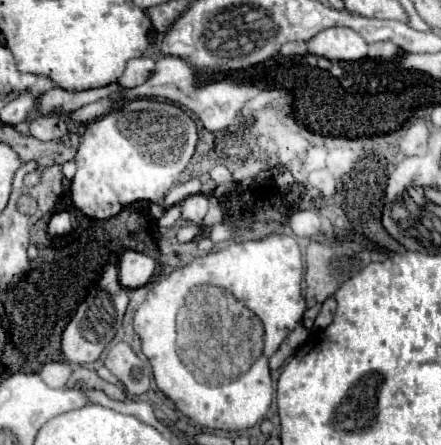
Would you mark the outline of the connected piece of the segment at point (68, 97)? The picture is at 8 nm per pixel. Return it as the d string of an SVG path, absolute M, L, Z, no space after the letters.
M112 82L112 84L106 84L106 86L100 86L100 88L90 88L90 90L80 90L80 92L72 92L72 90L64 90L60 86L56 88L50 88L46 90L42 96L40 96L40 104L38 104L38 110L42 114L48 114L48 112L60 112L60 114L70 114L86 104L92 104L92 102L98 102L102 98L108 98L110 94L122 90L122 86L118 82Z

